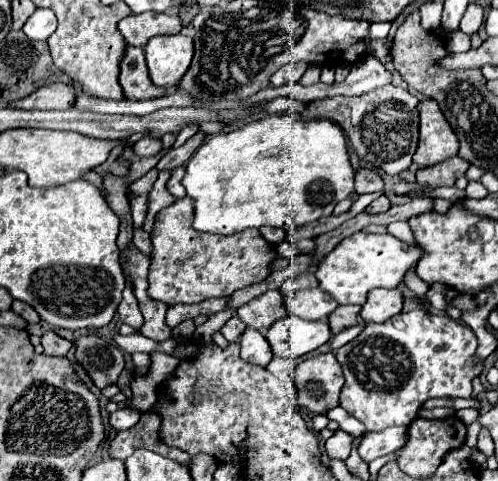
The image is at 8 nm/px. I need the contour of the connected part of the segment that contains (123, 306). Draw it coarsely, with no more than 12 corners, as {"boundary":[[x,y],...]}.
{"boundary":[[125,278],[123,300],[117,308],[121,320],[135,330],[143,326],[131,278]]}

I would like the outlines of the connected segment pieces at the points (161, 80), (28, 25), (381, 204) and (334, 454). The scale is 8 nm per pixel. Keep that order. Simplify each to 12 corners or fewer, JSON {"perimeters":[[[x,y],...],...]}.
{"perimeters":[[[185,34],[151,38],[153,84],[173,88],[191,64]],[[39,8],[25,22],[29,40],[47,40],[57,28],[51,10]],[[385,194],[375,198],[365,210],[369,214],[385,212],[391,202]],[[335,430],[325,442],[329,458],[345,460],[351,452],[351,436]]]}

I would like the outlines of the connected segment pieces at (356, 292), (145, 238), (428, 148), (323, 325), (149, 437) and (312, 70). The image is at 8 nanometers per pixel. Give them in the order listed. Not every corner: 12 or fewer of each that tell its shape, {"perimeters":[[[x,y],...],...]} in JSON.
{"perimeters":[[[357,232],[319,264],[337,304],[397,288],[423,256],[391,234]],[[135,230],[135,248],[151,260],[151,236],[145,230]],[[435,100],[419,102],[419,168],[459,154]],[[283,316],[267,330],[275,356],[301,358],[331,338],[327,320]],[[143,412],[133,428],[117,432],[111,458],[147,448],[187,464],[189,454],[159,438],[161,416]],[[309,65],[299,81],[303,86],[320,82],[321,68]]]}

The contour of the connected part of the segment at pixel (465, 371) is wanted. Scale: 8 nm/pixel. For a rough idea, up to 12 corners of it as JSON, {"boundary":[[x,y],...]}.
{"boundary":[[421,308],[335,352],[367,432],[473,398],[477,336]]}

